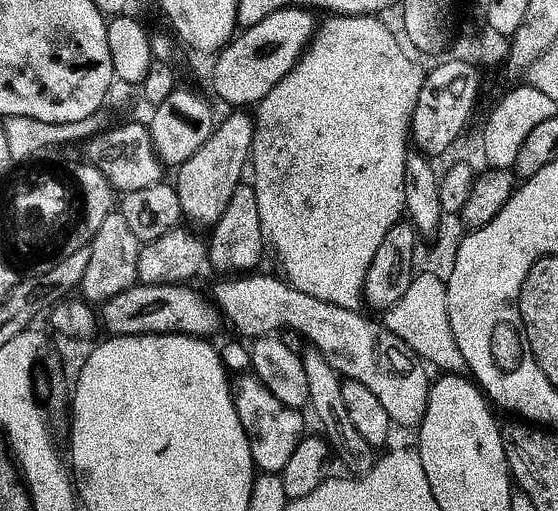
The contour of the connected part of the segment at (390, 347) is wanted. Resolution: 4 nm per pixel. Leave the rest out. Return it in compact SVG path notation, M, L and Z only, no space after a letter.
M243 274L238 278L223 278L221 279L223 281L215 288L214 303L224 321L230 327L232 324L240 332L240 337L264 337L284 329L296 331L297 334L304 337L308 345L313 346L314 351L321 353L328 360L340 377L353 382L361 382L361 386L373 390L373 395L381 402L381 406L385 406L385 410L389 410L392 425L399 427L400 424L403 428L413 428L413 430L422 425L430 404L433 383L433 376L427 373L429 365L422 356L418 356L404 340L397 338L397 334L393 334L380 321L378 324L377 321L362 316L362 311L333 306L326 298L310 296L297 290L286 279L278 280L275 276L259 275Z

